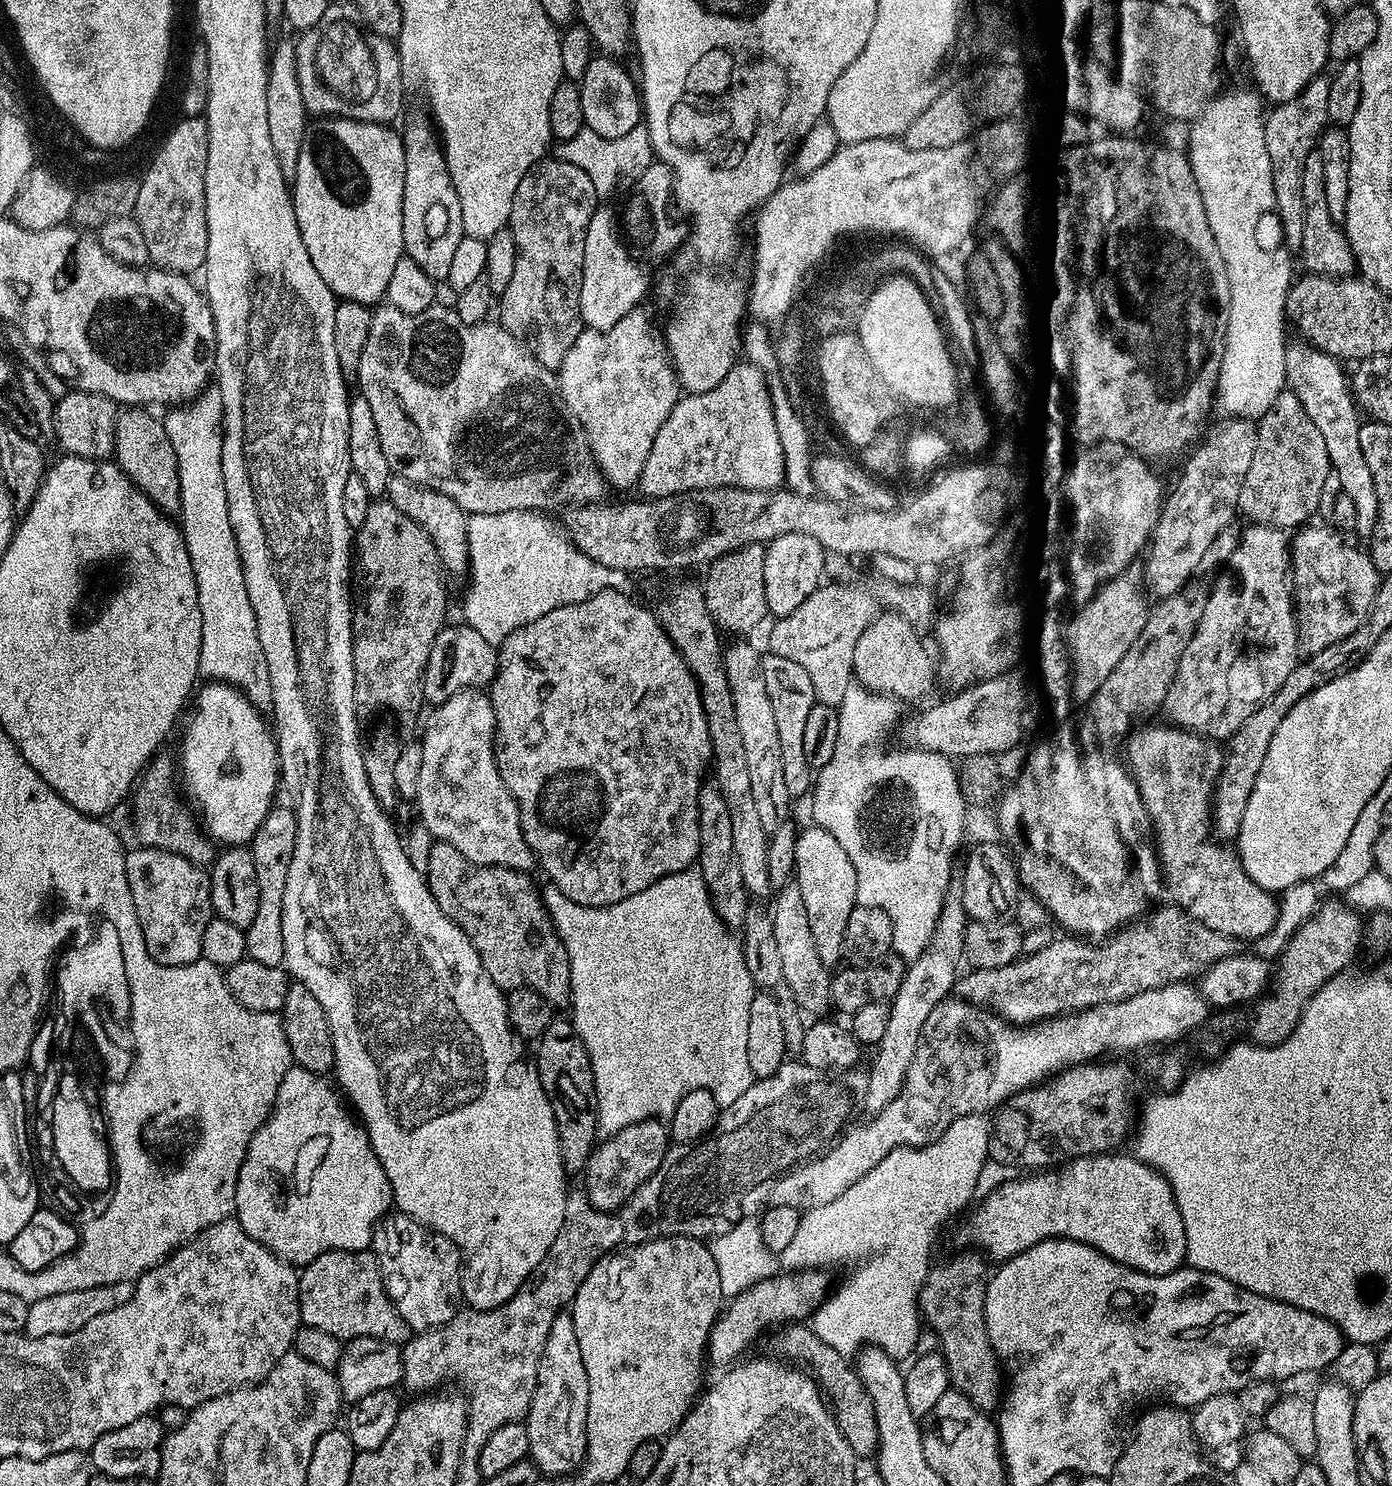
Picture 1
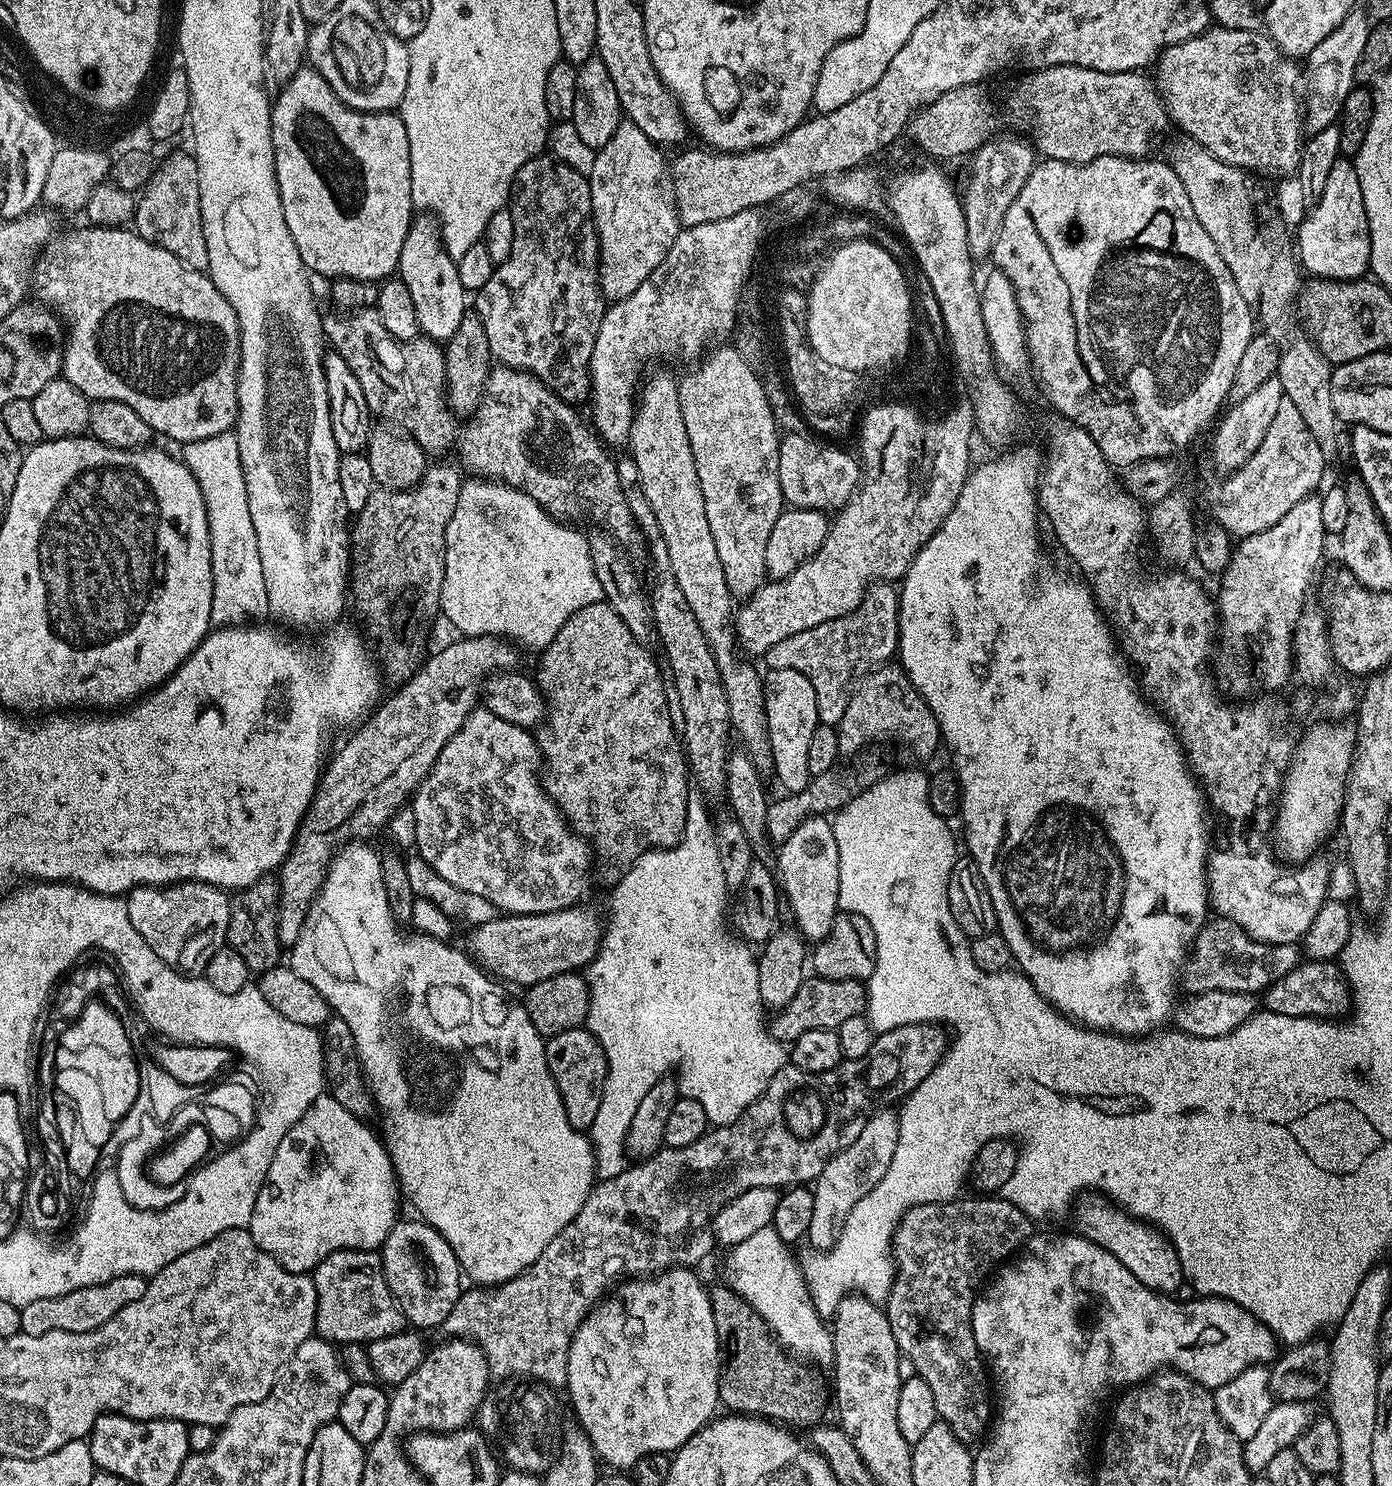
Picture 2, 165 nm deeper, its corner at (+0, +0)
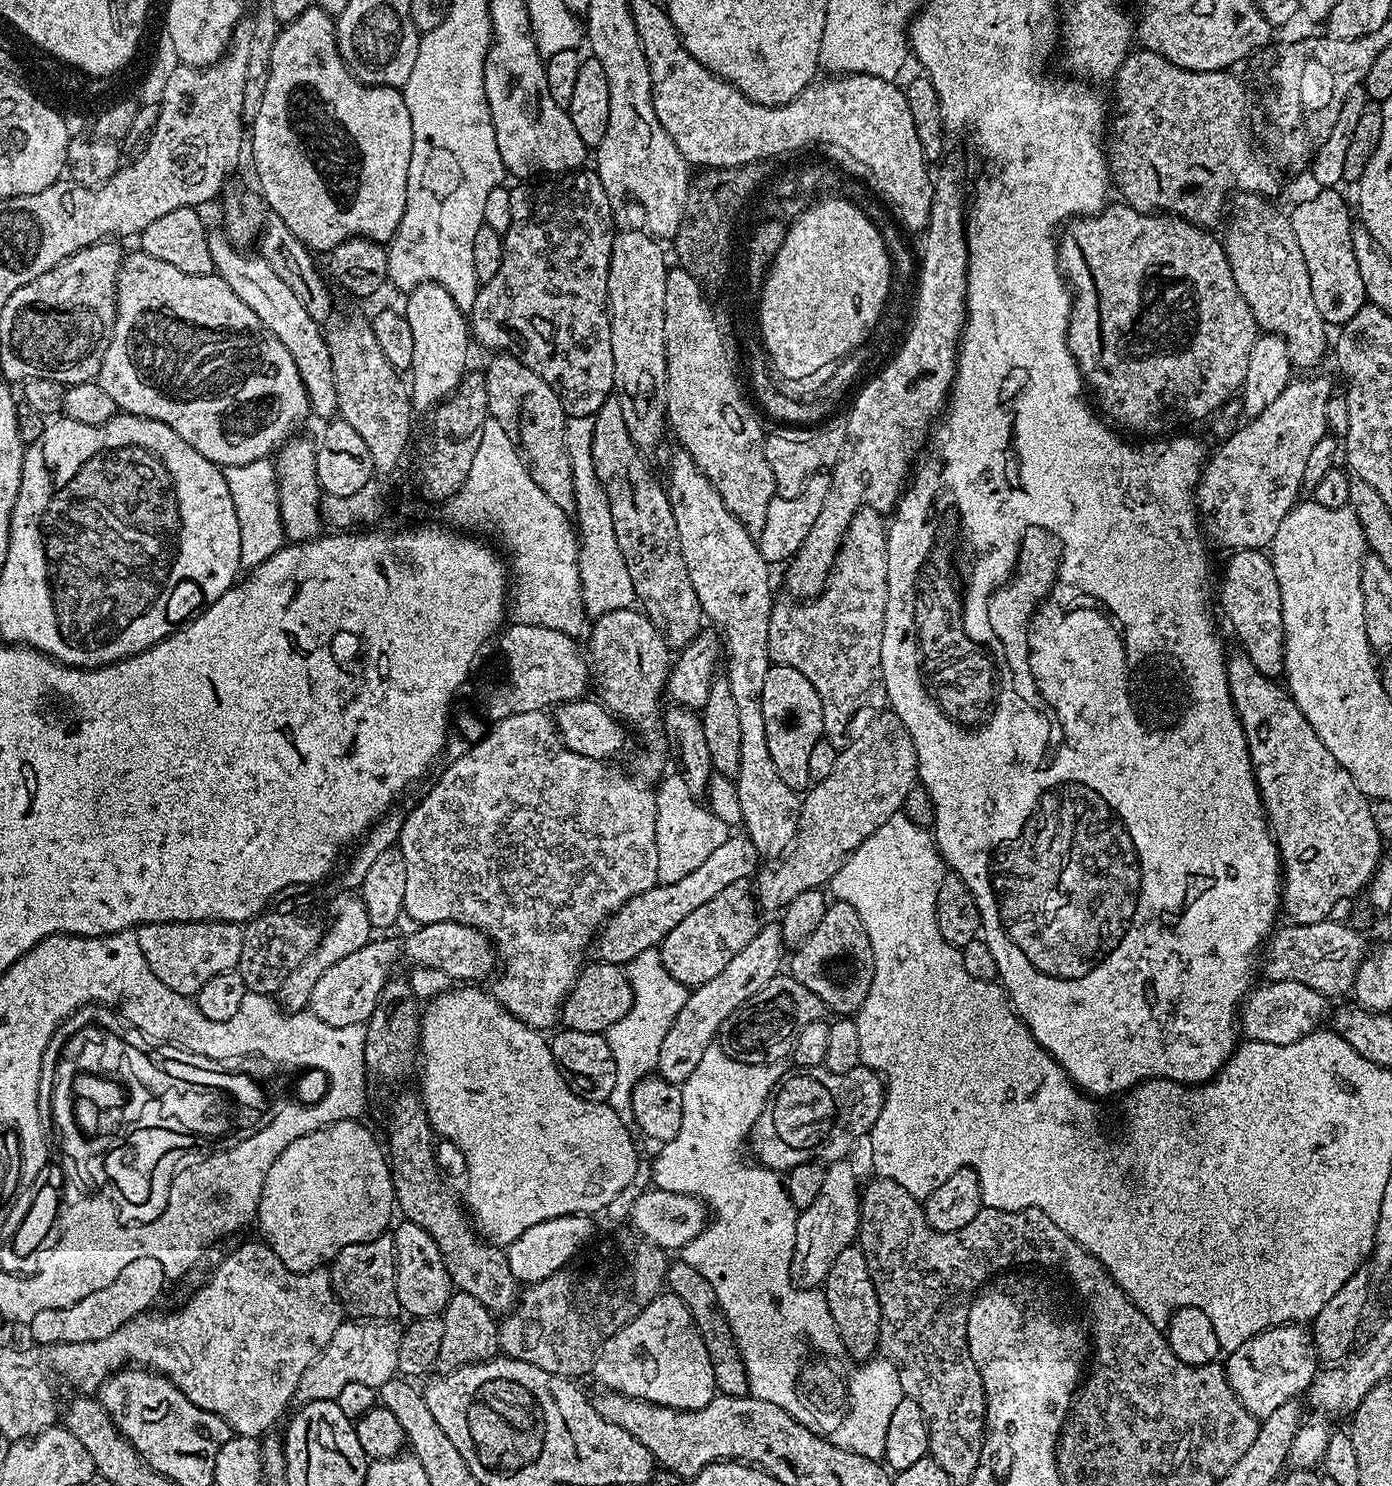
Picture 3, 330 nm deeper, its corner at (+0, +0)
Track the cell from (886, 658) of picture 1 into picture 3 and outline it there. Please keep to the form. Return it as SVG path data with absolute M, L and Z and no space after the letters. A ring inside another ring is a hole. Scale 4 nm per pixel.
M891 710L873 716L857 740L849 739L837 751L831 774L803 793L800 826L794 837L796 853L781 859L776 869L761 867L755 873L754 895L765 913L784 909L806 890L823 889L852 851L903 809L904 799L917 787L916 751L910 734Z

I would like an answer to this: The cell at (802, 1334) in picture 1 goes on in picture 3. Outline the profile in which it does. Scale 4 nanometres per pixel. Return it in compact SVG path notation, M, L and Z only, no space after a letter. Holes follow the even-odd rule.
M683 1260L673 1261L669 1265L665 1283L667 1289L686 1304L695 1320L695 1325L699 1328L699 1333L702 1334L706 1352L714 1369L717 1393L732 1397L747 1395L749 1393L748 1379L744 1359L741 1358L740 1350L733 1338L728 1320L720 1307L717 1306L717 1294L714 1293L714 1286L711 1286L710 1282L698 1270Z

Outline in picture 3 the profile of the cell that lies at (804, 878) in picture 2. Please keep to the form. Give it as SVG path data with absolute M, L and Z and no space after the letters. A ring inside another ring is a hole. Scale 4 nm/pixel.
M676 450L676 453L668 460L668 480L666 476L666 487L668 497L670 498L670 506L674 510L674 522L678 530L678 542L682 546L682 558L686 558L686 570L690 570L690 582L694 582L694 594L698 594L698 602L702 606L705 617L709 621L713 620L717 624L719 635L722 637L722 656L728 660L728 672L726 679L730 682L730 691L734 694L735 707L738 709L738 723L742 730L742 743L740 743L740 753L738 761L738 774L734 777L734 783L737 790L738 805L741 806L742 828L748 837L754 842L757 853L761 857L776 856L780 858L785 855L784 847L793 843L794 837L800 826L800 806L801 797L794 791L790 790L790 786L786 786L786 782L782 782L782 778L778 778L778 770L774 770L774 762L770 762L770 746L766 746L766 722L762 719L762 686L766 683L766 670L770 667L768 659L768 623L770 622L770 614L774 597L772 597L772 584L768 581L768 572L770 566L762 558L759 543L754 539L753 533L744 529L742 524L738 522L738 518L734 518L734 514L730 514L730 510L726 510L726 506L722 502L722 498L718 495L718 490L714 490L714 486L706 478L706 474L700 472L700 467L694 462L694 458L690 458L690 454L683 450Z

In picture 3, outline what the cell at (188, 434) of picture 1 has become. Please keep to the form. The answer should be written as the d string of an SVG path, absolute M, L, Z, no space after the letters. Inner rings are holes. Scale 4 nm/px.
M265 458L224 468L223 473L226 486L230 486L230 498L234 498L234 511L238 514L240 567L251 570L273 556L286 543L284 523L280 517L280 499L276 489L276 467L271 459Z

